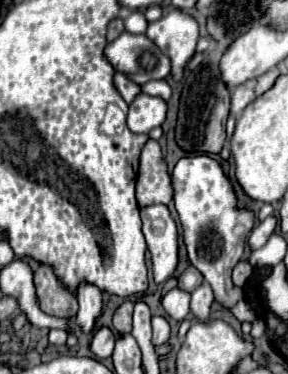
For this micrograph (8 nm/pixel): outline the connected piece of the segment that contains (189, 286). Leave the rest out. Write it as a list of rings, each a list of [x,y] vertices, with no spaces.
[[[187,267],[181,275],[179,275],[179,289],[183,291],[193,291],[203,283],[201,273],[195,267]]]

